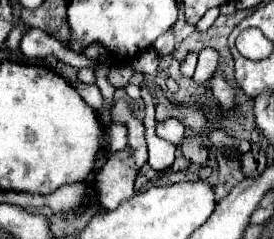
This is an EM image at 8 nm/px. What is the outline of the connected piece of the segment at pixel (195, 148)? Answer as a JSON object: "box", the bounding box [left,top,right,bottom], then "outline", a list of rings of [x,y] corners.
{"box":[180,138,208,164],"outline":[[[184,138],[180,150],[182,156],[192,164],[204,164],[208,160],[208,148],[204,146],[202,138]]]}

